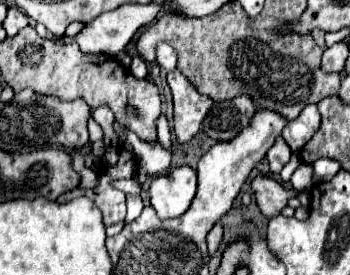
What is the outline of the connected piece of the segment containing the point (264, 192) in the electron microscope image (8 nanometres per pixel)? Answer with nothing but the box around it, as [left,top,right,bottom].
[251,174,297,218]

